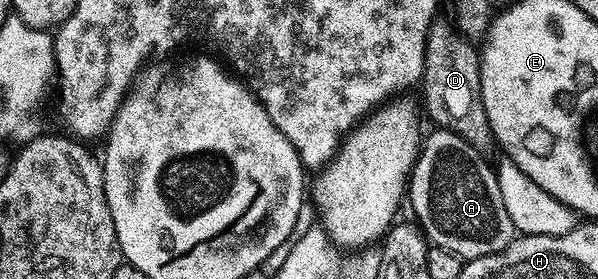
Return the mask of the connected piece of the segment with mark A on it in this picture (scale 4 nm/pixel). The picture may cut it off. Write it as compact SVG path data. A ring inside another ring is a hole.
M439 127L432 131L429 137L427 134L423 138L416 166L406 186L407 200L412 200L412 213L417 217L413 218L435 248L450 251L465 262L502 251L518 234L510 214L506 212L506 203L502 203L502 191L498 187L495 168L458 134Z

